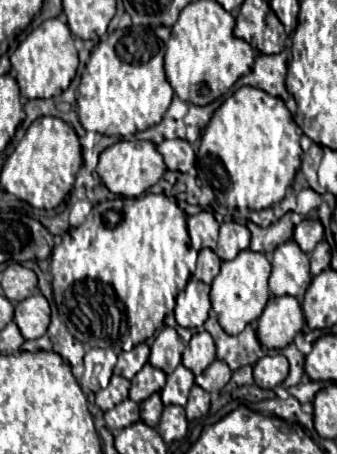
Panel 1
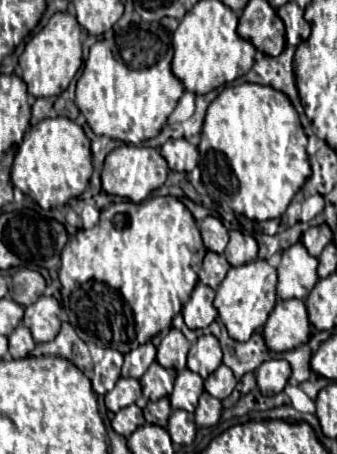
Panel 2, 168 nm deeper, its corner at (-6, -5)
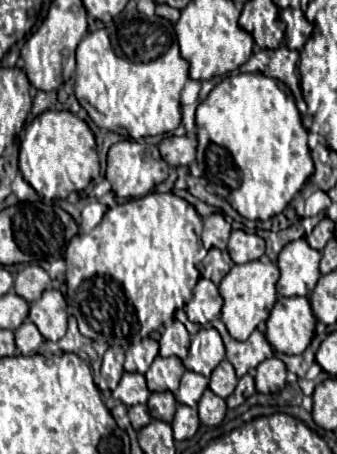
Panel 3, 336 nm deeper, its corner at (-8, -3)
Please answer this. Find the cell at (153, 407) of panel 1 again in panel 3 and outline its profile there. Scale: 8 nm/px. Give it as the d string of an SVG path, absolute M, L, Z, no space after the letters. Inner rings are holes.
M162 391L162 393L152 393L148 399L148 409L150 409L150 417L152 419L160 419L164 423L170 423L174 419L178 401L170 391Z

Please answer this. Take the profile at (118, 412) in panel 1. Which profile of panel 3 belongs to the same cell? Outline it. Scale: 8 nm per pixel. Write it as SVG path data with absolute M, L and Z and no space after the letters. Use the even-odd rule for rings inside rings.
M134 405L134 407L130 407L128 409L128 417L130 417L130 423L132 423L132 427L136 431L150 423L150 415L148 415L148 407L146 405Z

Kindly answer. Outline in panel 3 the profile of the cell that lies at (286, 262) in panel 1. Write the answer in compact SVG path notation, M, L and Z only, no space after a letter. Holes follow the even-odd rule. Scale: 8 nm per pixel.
M298 239L288 243L278 259L276 265L280 269L280 279L276 283L278 293L286 297L294 295L304 295L308 297L320 279L320 253L312 249L306 239Z

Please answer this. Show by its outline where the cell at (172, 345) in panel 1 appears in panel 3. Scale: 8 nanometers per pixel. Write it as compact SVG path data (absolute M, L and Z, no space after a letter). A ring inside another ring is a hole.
M174 321L162 333L162 339L160 339L160 355L162 357L176 355L176 357L184 359L188 355L188 345L190 345L190 335L188 335L186 327L180 321Z

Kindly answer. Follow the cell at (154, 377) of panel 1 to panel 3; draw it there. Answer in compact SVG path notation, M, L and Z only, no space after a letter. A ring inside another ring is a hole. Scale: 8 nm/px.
M156 357L154 363L150 365L146 379L148 379L148 389L150 391L176 391L180 377L184 375L186 367L178 357Z

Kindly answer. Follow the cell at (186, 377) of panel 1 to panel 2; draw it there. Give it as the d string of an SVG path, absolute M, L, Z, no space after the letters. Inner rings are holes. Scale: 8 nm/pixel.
M184 369L178 373L174 391L170 395L170 405L172 409L184 409L184 411L194 411L198 397L204 391L204 381L198 373Z

